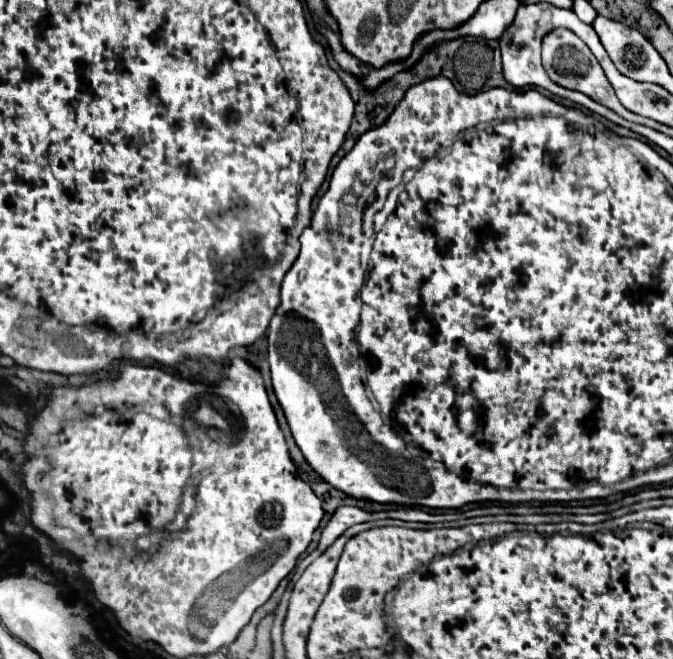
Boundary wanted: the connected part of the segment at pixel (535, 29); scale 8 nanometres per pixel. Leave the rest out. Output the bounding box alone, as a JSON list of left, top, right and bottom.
[499,3,541,87]

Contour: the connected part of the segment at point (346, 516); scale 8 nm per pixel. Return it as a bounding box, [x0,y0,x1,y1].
[297,505,375,573]

